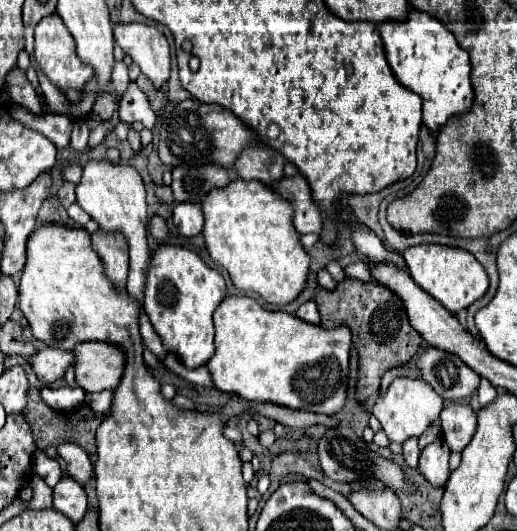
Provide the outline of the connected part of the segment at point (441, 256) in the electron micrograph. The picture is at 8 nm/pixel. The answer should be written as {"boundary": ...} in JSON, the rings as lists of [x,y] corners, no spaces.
{"boundary":[[[417,245],[407,249],[403,253],[403,259],[407,263],[413,281],[453,315],[467,309],[477,299],[481,299],[489,289],[489,277],[483,265],[465,249],[453,249],[443,245]]]}

